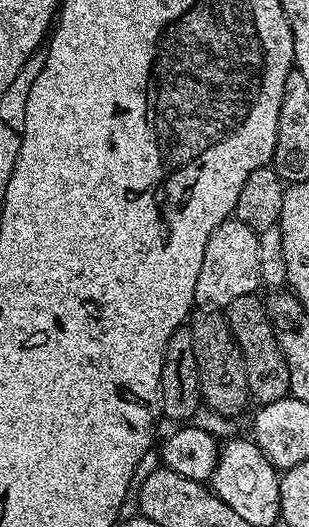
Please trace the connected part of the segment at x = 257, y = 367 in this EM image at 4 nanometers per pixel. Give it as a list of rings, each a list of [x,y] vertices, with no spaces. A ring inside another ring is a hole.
[[[256,294],[238,296],[238,300],[234,300],[226,308],[226,317],[234,340],[242,352],[249,395],[255,400],[257,398],[257,403],[260,404],[289,397],[290,372],[284,364],[284,353],[280,351],[272,322],[268,319],[265,299],[260,299]]]

